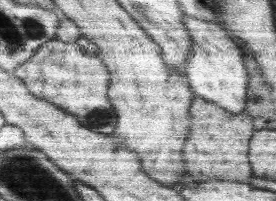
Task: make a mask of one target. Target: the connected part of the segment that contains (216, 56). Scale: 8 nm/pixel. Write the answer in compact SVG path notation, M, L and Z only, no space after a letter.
M186 16L183 23L192 39L191 53L184 68L192 98L204 98L229 113L244 113L248 102L248 71L242 59L245 50L240 49L229 33L215 22Z

